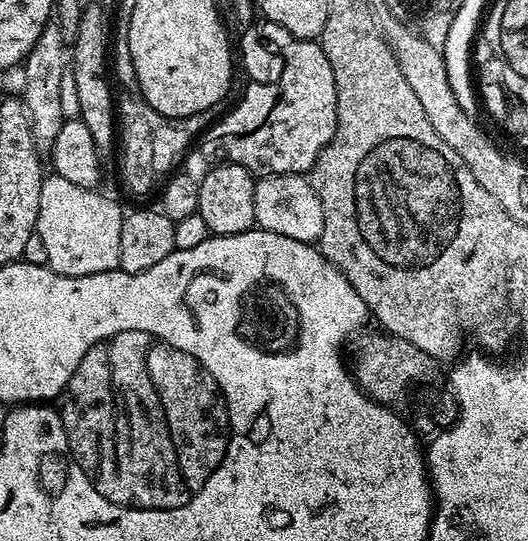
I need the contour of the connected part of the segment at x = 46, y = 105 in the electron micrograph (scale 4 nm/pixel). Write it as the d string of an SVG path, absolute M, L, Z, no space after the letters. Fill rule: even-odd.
M49 22L44 27L38 42L34 42L30 54L24 60L23 68L26 86L22 99L30 118L32 137L37 149L51 150L54 138L58 138L58 130L62 130L65 121L61 105L61 81L64 72L70 68L70 52L62 38L62 30L55 22Z

